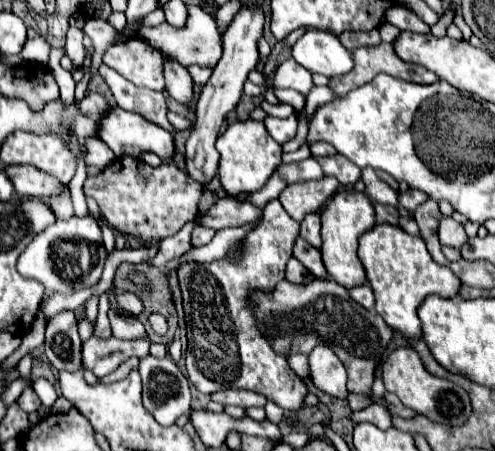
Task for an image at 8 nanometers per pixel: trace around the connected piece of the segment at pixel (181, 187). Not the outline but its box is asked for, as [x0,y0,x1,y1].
[83,158,203,244]

